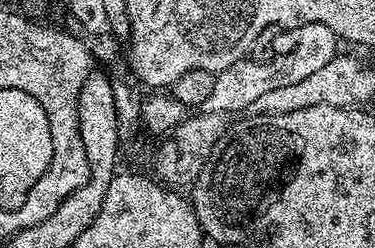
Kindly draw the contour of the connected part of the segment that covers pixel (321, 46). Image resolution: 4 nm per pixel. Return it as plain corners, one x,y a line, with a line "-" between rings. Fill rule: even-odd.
303,24
294,36
295,45
272,60
244,58
226,68
224,72
218,73
213,82
213,94
209,94
205,105
206,111
246,113
255,105
257,98
261,98
261,94
269,94
269,90
277,90
277,86
293,86
302,82
304,78
309,78
309,74
321,70
321,66
325,66
337,54
337,38
333,30
329,30
324,24

